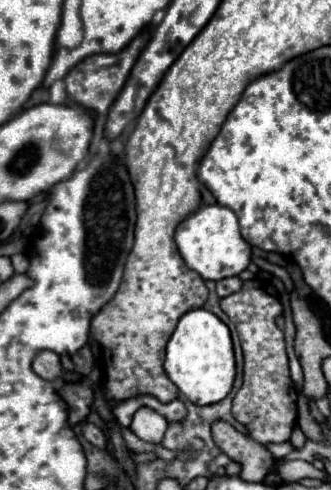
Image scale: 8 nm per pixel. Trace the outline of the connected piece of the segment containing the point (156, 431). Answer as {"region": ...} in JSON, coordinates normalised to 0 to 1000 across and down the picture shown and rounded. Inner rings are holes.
{"region":[[[420,833],[420,841],[408,841],[402,861],[396,861],[396,878],[426,898],[462,902],[462,906],[480,906],[492,898],[498,873],[505,873],[505,857],[456,833]]]}

